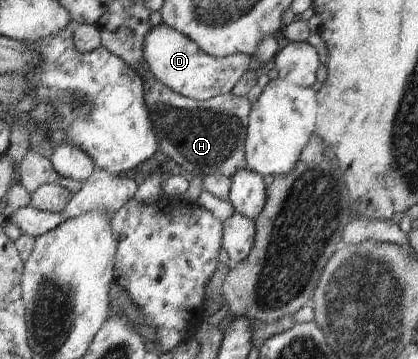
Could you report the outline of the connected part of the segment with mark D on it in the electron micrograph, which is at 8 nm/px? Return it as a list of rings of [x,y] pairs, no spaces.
[[[164,23],[151,28],[145,39],[143,58],[150,68],[149,72],[165,87],[192,100],[205,101],[231,93],[234,85],[250,69],[250,56],[236,53],[225,57],[211,57],[186,35],[178,33]]]

